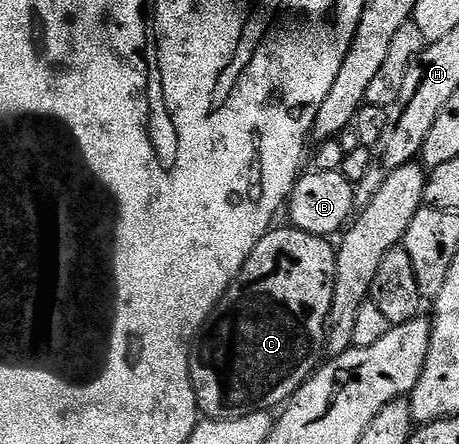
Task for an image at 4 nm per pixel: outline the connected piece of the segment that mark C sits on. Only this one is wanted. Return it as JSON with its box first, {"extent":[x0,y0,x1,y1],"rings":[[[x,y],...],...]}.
{"extent":[190,226,338,420],"rings":[[[275,226],[264,234],[264,238],[260,238],[260,242],[256,242],[248,262],[244,262],[241,274],[234,280],[233,287],[229,292],[222,295],[222,301],[210,313],[210,318],[201,329],[190,354],[190,381],[198,399],[198,411],[203,417],[211,420],[231,420],[232,418],[244,418],[253,412],[270,412],[274,410],[277,404],[279,406],[285,405],[294,395],[294,392],[317,372],[320,361],[323,359],[321,356],[324,356],[328,321],[334,305],[334,283],[336,282],[338,253],[335,245],[329,243],[331,241],[325,236],[313,236],[293,226],[286,226],[286,228]]]}

